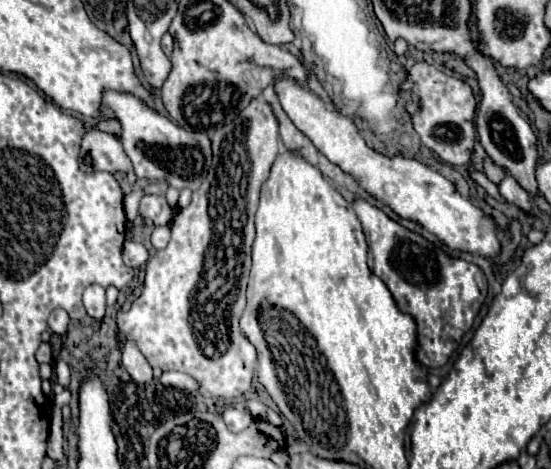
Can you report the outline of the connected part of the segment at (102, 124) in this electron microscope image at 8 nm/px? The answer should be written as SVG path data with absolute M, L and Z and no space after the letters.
M100 118L96 122L96 130L118 135L121 130L121 124L116 118Z

